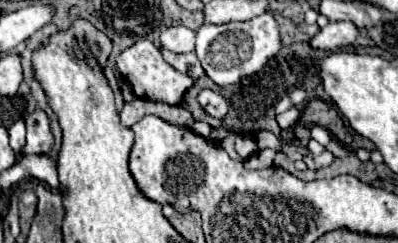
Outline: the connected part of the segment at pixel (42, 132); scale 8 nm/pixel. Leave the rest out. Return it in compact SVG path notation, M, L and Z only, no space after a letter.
M33 110L25 116L27 126L27 144L23 146L23 154L43 154L53 148L53 134L49 128L49 116L43 110Z

